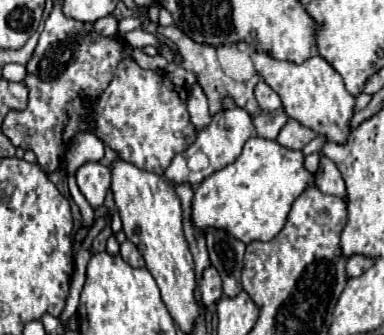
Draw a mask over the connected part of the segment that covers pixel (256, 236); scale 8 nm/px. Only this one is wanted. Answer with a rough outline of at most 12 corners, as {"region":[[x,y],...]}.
{"region":[[252,136],[194,192],[192,220],[272,240],[316,180]]}

